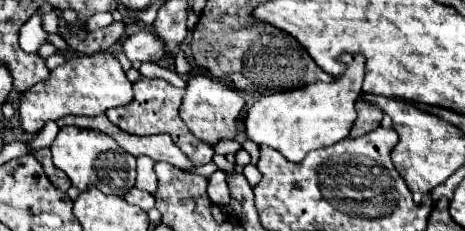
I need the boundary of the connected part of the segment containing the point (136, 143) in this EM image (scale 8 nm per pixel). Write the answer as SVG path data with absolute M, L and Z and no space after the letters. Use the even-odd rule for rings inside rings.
M106 115L92 117L92 129L100 129L108 133L126 153L140 157L146 155L152 161L166 161L178 169L190 169L190 159L172 143L168 135L148 135L148 137L136 137L120 131L116 125L108 123Z

